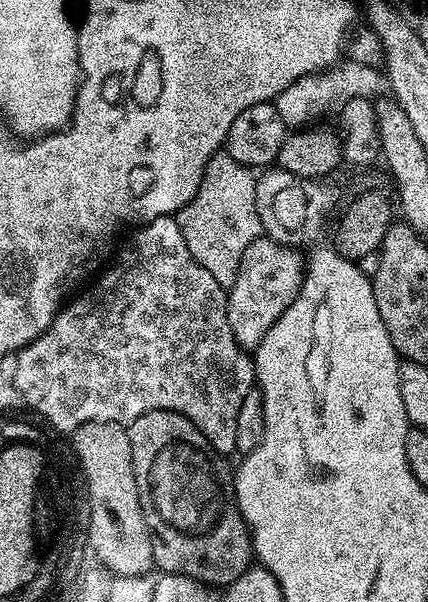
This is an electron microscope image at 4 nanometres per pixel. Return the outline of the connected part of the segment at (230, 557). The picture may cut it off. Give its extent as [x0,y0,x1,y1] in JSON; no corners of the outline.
[128,410,255,586]

